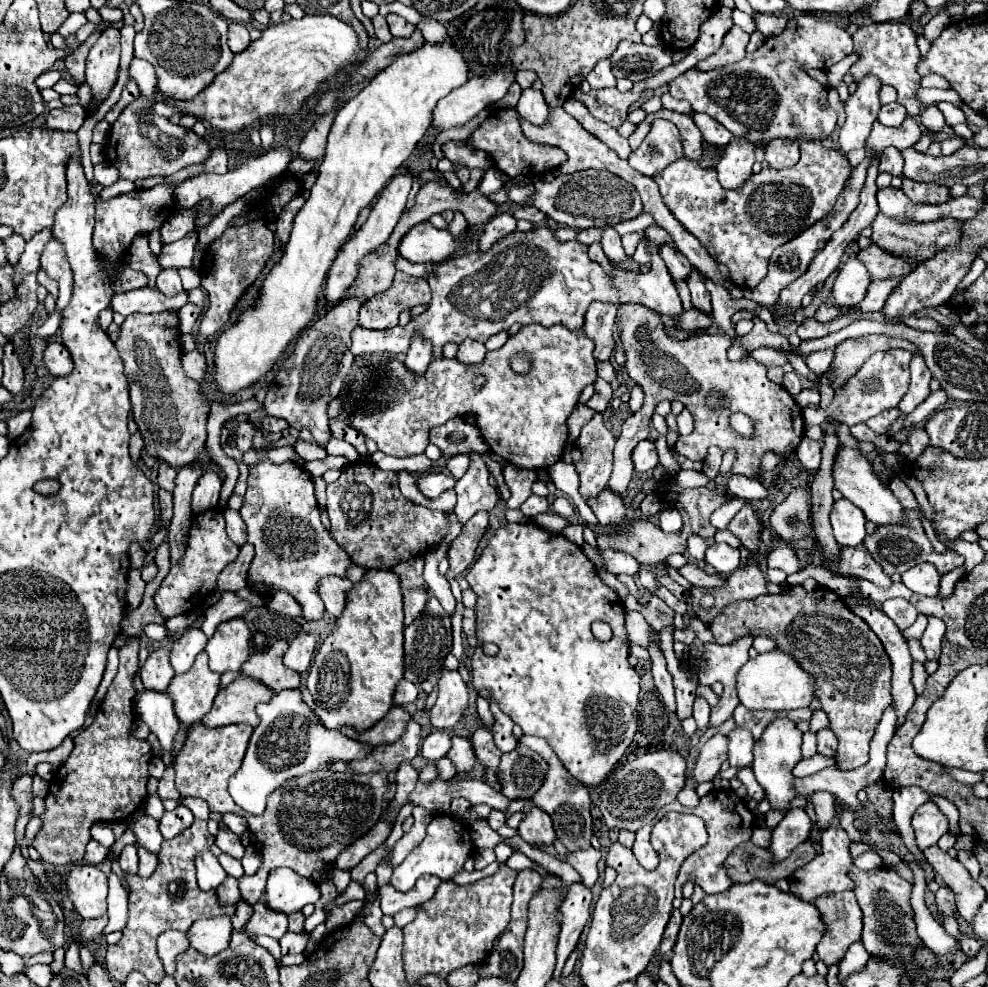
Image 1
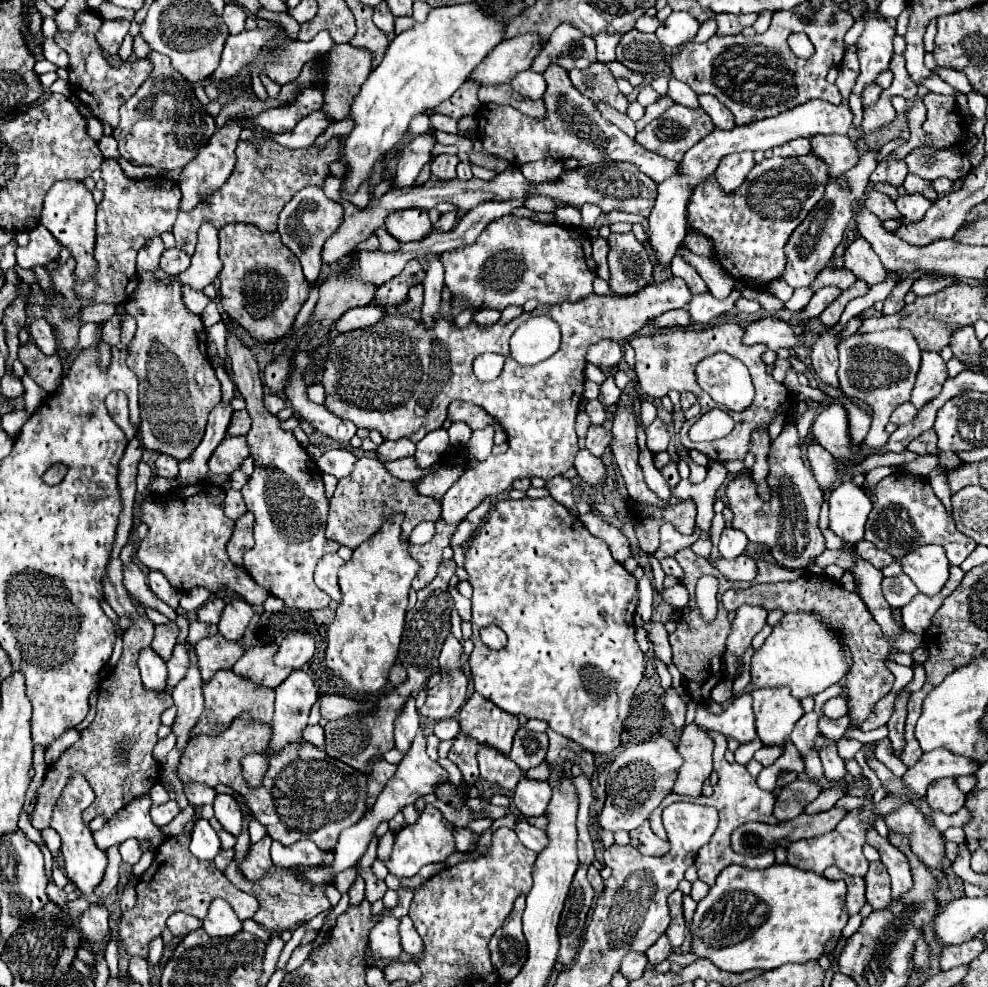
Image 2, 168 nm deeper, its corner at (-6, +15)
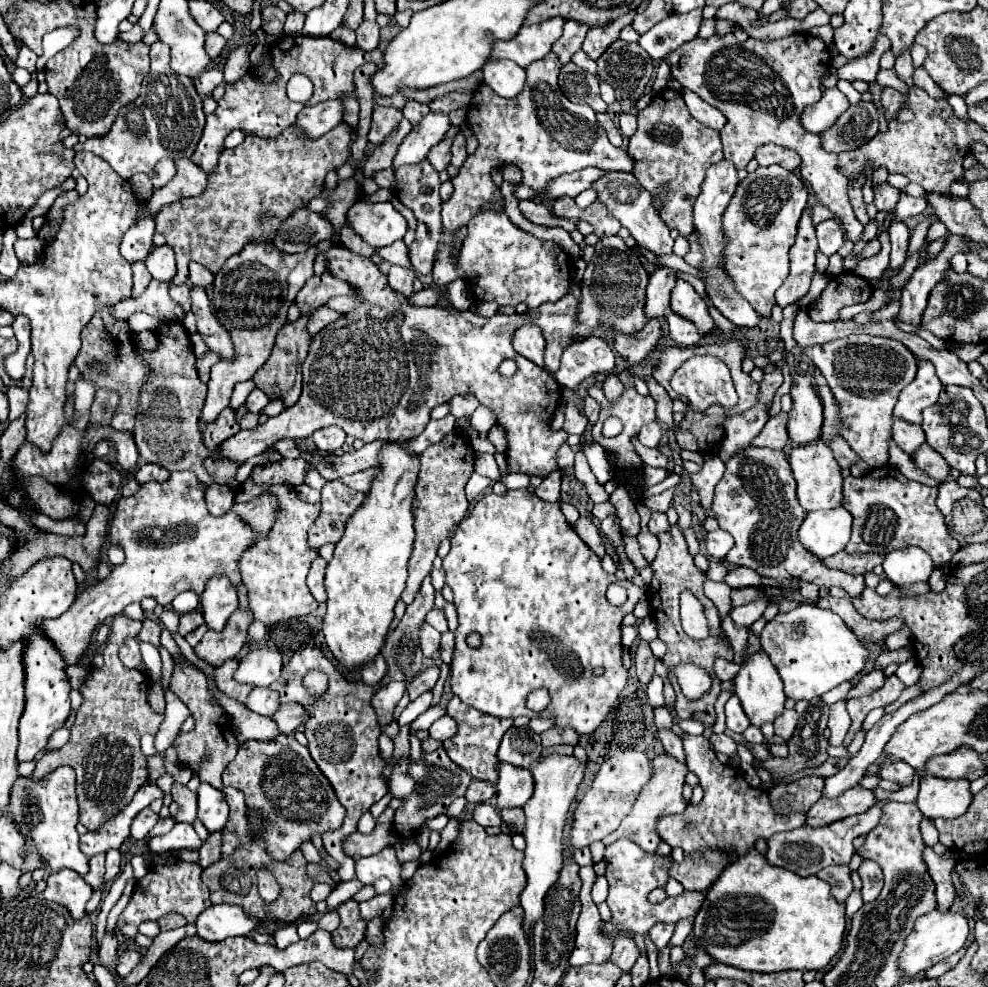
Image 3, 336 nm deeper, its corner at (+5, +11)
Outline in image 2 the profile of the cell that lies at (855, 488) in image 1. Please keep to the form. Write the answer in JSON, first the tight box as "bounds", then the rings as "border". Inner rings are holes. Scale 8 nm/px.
{"bounds":[812,402,858,460],"border":[[[830,402],[828,406],[824,406],[822,412],[818,412],[812,424],[812,436],[822,448],[826,448],[830,454],[838,458],[848,458],[848,460],[858,458],[852,452],[852,444],[848,436],[848,418],[846,418],[846,410],[840,404]]]}

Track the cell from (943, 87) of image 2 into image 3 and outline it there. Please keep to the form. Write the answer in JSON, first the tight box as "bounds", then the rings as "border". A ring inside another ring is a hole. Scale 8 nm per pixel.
{"bounds":[895,52,915,88],"border":[[[905,52],[901,58],[897,58],[897,62],[895,62],[895,72],[897,72],[897,76],[899,76],[909,88],[913,88],[913,72],[915,72],[915,68],[913,68],[913,64],[911,64],[909,52]]]}

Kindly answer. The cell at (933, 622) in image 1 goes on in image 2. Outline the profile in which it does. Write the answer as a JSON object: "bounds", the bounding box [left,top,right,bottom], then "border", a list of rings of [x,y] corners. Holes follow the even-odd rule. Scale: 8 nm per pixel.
{"bounds":[902,544,950,596],"border":[[[936,544],[918,546],[908,552],[902,560],[902,572],[916,584],[916,588],[928,596],[934,596],[942,590],[948,580],[950,562],[946,560],[944,548]]]}

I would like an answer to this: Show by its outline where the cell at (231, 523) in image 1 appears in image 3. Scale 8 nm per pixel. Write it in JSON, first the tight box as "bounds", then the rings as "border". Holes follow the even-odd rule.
{"bounds":[205,484,233,516],"border":[[[213,484],[207,486],[205,490],[205,502],[207,508],[213,516],[223,516],[227,510],[231,510],[233,506],[233,490],[229,486],[221,486],[221,484]]]}

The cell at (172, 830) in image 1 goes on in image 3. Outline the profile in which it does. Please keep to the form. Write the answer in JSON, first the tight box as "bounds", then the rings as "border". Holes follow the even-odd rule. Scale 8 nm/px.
{"bounds":[131,808,159,840],"border":[[[143,808],[143,810],[135,816],[135,820],[133,820],[131,836],[133,836],[135,840],[143,840],[143,838],[151,832],[151,828],[155,826],[157,820],[159,820],[159,814],[155,814],[151,808]]]}

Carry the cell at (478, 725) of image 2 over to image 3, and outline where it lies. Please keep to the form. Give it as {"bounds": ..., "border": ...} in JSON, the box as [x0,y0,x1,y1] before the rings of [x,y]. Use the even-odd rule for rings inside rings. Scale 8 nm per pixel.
{"bounds":[443,696,513,784],"border":[[[453,696],[453,700],[447,704],[447,714],[451,714],[457,720],[457,734],[451,736],[449,740],[443,742],[443,748],[447,752],[447,756],[459,764],[463,770],[471,772],[473,778],[479,780],[487,780],[491,784],[497,782],[497,766],[499,766],[499,758],[497,758],[497,748],[499,748],[499,740],[503,738],[503,734],[507,732],[507,728],[513,726],[511,718],[495,718],[495,716],[487,716],[475,708],[467,708],[457,696]]]}

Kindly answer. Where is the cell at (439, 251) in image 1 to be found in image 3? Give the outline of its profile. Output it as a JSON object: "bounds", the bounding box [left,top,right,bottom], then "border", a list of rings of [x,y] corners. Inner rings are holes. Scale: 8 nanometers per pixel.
{"bounds":[347,200,407,248],"border":[[[357,200],[347,212],[347,220],[355,232],[373,248],[403,240],[407,232],[407,220],[393,208],[391,202],[365,204]]]}

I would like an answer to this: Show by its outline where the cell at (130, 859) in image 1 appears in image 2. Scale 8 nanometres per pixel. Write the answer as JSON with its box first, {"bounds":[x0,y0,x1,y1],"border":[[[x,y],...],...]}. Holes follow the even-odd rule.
{"bounds":[120,840,142,864],"border":[[[126,840],[120,844],[120,856],[126,864],[136,864],[142,856],[142,850],[138,846],[138,840]]]}

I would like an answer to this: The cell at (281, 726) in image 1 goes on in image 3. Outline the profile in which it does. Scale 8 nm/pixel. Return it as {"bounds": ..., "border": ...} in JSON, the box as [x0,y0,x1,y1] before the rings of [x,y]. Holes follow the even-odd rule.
{"bounds":[245,688,281,716],"border":[[[253,688],[245,706],[261,716],[273,716],[279,710],[281,700],[279,694],[271,688]]]}

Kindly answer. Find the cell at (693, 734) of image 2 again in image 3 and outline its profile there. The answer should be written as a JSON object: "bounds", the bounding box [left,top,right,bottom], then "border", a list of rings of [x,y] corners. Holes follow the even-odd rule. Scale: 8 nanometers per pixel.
{"bounds":[603,754,687,854],"border":[[[661,754],[661,756],[655,756],[653,758],[653,778],[643,786],[631,814],[621,822],[621,826],[609,834],[607,838],[603,838],[605,844],[613,844],[615,840],[621,840],[621,838],[627,838],[635,844],[639,844],[645,852],[653,854],[661,842],[661,838],[657,836],[655,832],[655,818],[661,816],[661,814],[679,814],[685,810],[687,806],[687,800],[683,798],[681,790],[683,790],[683,784],[685,784],[685,776],[687,776],[687,764],[685,762],[679,762],[679,760],[673,760],[673,756],[667,756],[667,754]]]}

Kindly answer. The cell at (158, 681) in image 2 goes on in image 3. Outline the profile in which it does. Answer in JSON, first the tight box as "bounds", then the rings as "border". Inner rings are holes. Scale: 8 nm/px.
{"bounds":[119,638,143,670],"border":[[[135,638],[127,640],[123,644],[123,648],[119,650],[119,658],[127,668],[135,668],[139,670],[143,666],[143,658],[141,658],[141,650],[139,650],[139,642]]]}

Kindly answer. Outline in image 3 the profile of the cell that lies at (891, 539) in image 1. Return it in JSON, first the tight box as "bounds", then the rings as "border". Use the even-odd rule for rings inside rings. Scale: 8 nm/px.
{"bounds":[843,468,961,566],"border":[[[875,468],[861,478],[849,476],[843,482],[843,506],[853,516],[853,534],[845,552],[889,554],[907,546],[921,546],[935,566],[947,564],[961,544],[949,534],[941,512],[935,506],[937,488],[905,478],[897,468]]]}

